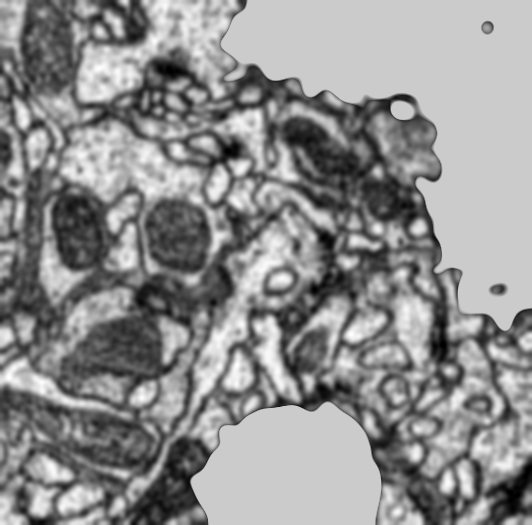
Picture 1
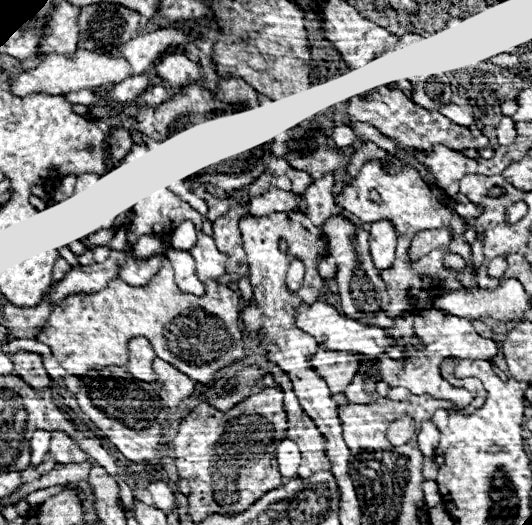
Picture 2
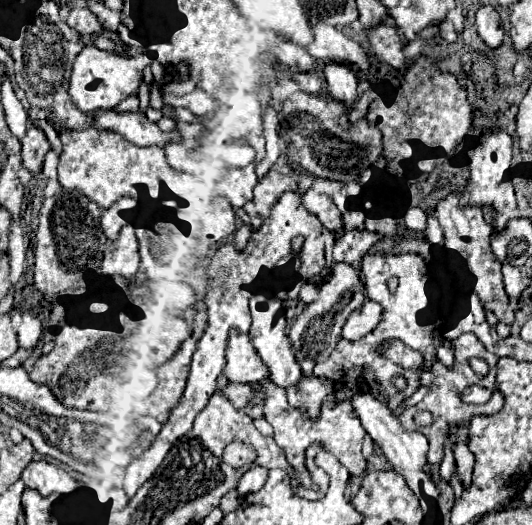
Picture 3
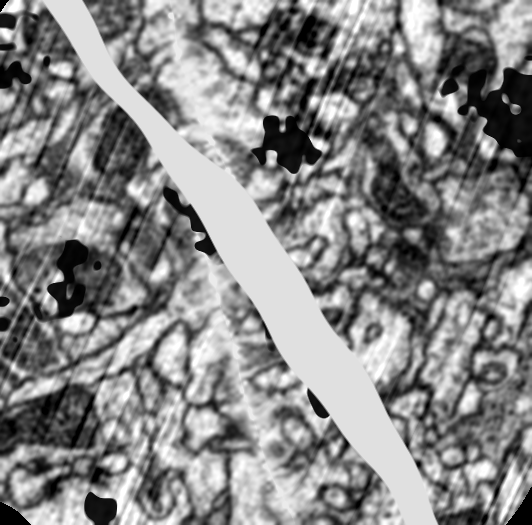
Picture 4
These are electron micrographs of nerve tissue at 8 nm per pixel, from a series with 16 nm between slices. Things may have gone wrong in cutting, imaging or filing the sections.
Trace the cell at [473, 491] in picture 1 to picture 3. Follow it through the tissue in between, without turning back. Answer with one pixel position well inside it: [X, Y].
[465, 460]

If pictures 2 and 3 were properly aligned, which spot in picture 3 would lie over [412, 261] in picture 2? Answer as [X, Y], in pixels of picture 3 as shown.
[371, 353]

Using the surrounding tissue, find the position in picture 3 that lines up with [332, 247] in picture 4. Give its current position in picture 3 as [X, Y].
[310, 237]

